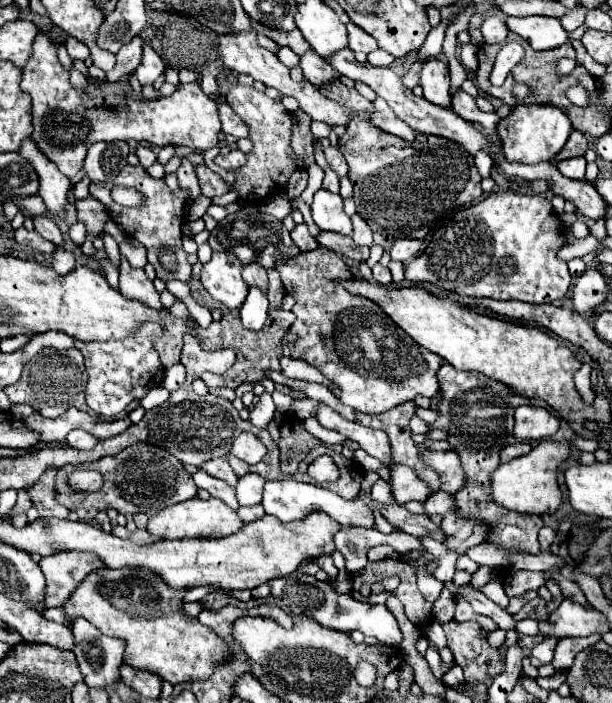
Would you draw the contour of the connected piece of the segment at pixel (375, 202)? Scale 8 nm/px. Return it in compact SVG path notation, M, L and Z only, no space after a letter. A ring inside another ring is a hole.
M333 83L319 91L353 113L347 123L347 133L339 137L339 151L349 165L357 213L369 223L377 243L383 247L403 237L423 239L445 213L473 203L483 195L481 175L473 163L473 155L463 145L425 133L417 133L413 143L403 141L371 123L373 103L355 89Z

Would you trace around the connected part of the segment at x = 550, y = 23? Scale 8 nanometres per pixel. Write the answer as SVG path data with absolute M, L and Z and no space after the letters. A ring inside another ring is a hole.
M507 17L507 27L509 31L517 33L519 37L523 37L525 41L529 41L529 45L535 51L545 51L545 49L555 49L563 43L567 43L569 35L567 31L561 27L559 19L555 17Z

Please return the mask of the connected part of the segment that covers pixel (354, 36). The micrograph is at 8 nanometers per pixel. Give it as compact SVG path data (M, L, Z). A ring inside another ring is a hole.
M349 23L347 31L349 31L349 49L353 49L355 53L369 55L369 53L373 53L373 51L379 49L377 41L369 33L365 33L363 29L359 29L355 23Z

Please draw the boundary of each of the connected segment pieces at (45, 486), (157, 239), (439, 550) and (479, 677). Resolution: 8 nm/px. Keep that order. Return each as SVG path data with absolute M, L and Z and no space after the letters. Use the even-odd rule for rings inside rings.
M53 467L45 469L43 475L39 477L39 481L33 483L31 487L27 487L29 499L31 499L33 507L37 507L41 519L49 519L49 517L67 519L69 517L69 511L65 507L59 507L59 503L55 503L53 479L55 479L55 469Z
M125 165L125 167L119 171L119 175L115 177L115 183L117 183L117 185L135 185L139 191L143 191L143 195L145 195L147 199L145 199L143 205L139 208L127 208L113 203L113 199L111 199L111 183L95 183L95 181L93 181L93 183L89 185L89 193L91 193L95 199L99 199L107 209L116 209L115 211L109 210L109 217L111 217L115 223L119 223L119 225L127 231L129 237L135 235L135 239L145 245L149 263L153 263L153 265L161 271L161 275L157 275L161 281L169 281L169 279L173 279L173 277L179 279L179 281L189 281L189 279L191 279L191 267L189 267L187 255L185 255L185 251L183 247L181 247L181 225L185 223L185 201L187 201L189 193L183 191L183 189L179 189L177 193L173 193L171 189L167 189L167 185L165 185L163 179L153 179L153 177L149 179L149 177L151 177L151 175L149 175L141 165L137 165L137 167ZM163 247L175 249L175 263L177 263L177 265L175 265L175 275L173 275L171 271L165 273L165 269L161 267L159 255L161 255L161 249L163 249Z
M421 539L423 545L427 547L427 551L437 559L437 571L433 573L435 579L439 579L441 583L451 581L451 573L455 571L455 563L459 559L459 553L455 553L453 549L447 549L443 543L435 543L435 539Z
M449 621L443 625L447 647L453 651L455 663L465 673L465 683L485 683L491 687L493 679L505 671L505 661L499 649L493 649L483 635L477 621Z

